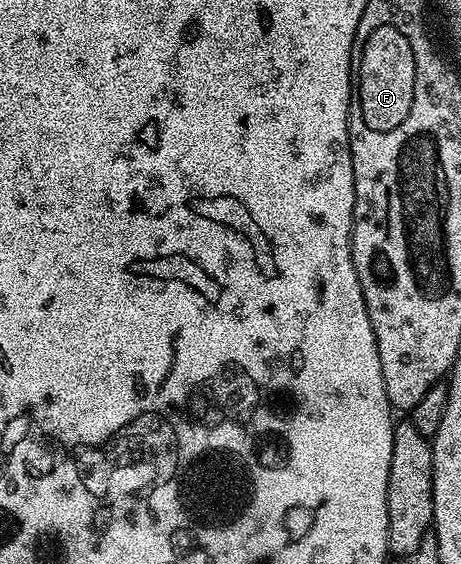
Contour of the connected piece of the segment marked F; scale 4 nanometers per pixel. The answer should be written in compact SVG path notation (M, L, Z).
M385 23L373 31L355 37L351 48L351 72L353 74L353 96L359 100L365 115L365 127L391 129L397 125L409 109L413 109L417 89L417 55L407 39L407 31Z

